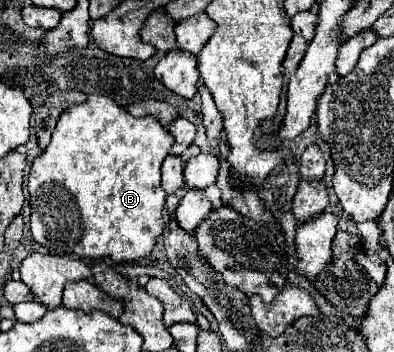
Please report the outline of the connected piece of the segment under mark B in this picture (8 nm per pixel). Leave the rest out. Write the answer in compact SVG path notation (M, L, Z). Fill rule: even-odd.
M88 96L86 102L70 106L60 114L48 148L32 162L30 232L34 240L52 254L76 254L80 258L138 260L152 252L164 232L166 194L160 184L160 166L174 144L172 134L156 118L134 118L108 96Z

